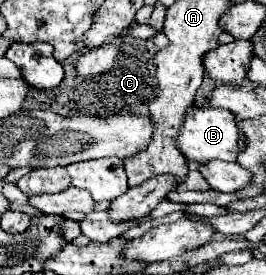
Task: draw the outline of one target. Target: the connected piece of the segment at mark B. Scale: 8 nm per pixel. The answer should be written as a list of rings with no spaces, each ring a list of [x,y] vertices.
[[[190,108],[186,114],[186,122],[178,136],[178,148],[190,162],[208,162],[208,160],[224,160],[224,162],[236,162],[236,156],[244,150],[244,134],[238,128],[236,118],[222,108]]]

